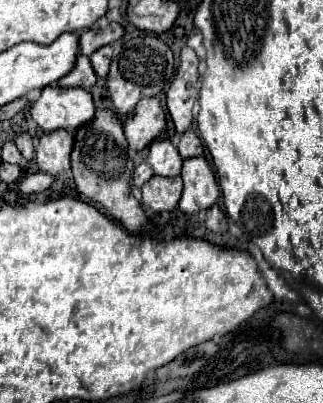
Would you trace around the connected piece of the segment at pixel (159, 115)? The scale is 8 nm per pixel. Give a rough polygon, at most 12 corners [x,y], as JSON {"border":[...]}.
{"border":[[144,97],[124,123],[130,149],[166,129],[156,97]]}

